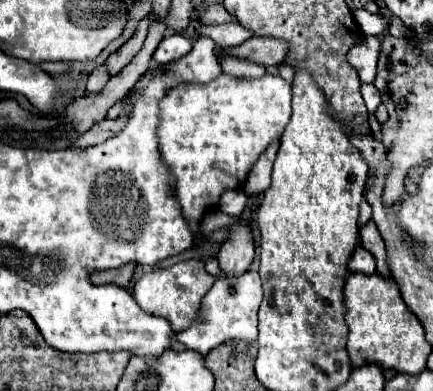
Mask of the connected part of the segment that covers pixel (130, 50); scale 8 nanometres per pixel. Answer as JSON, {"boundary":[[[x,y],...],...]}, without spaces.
{"boundary":[[[150,16],[144,18],[138,28],[136,28],[136,34],[118,50],[114,52],[108,60],[106,60],[106,66],[108,66],[108,74],[110,76],[116,76],[126,64],[130,64],[130,60],[140,52],[142,44],[144,44],[144,38],[146,38],[146,32],[148,32],[148,24],[150,24]]]}

